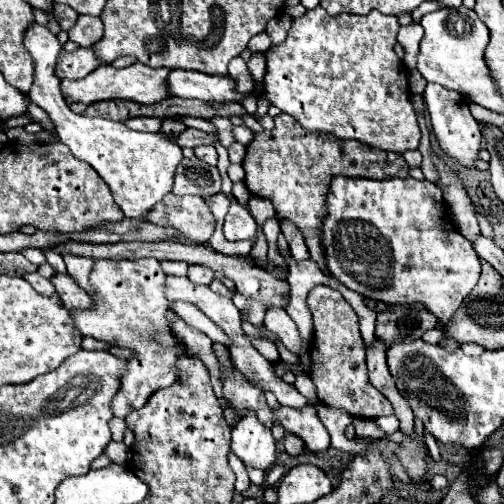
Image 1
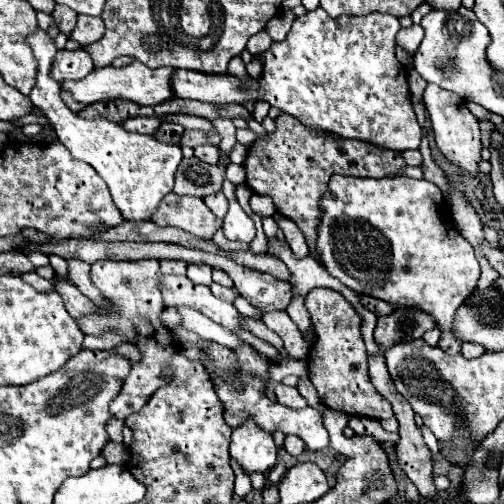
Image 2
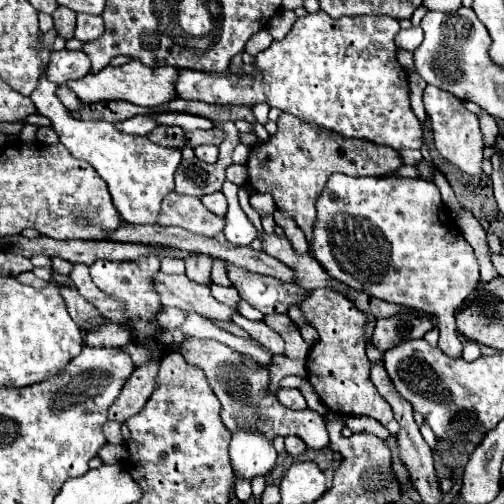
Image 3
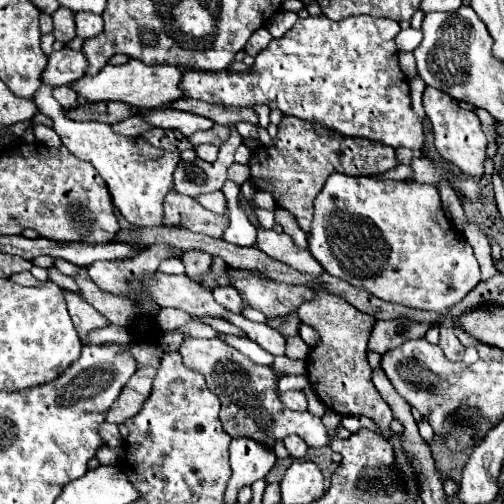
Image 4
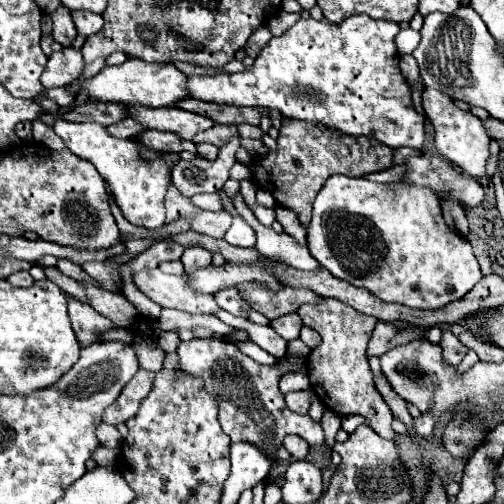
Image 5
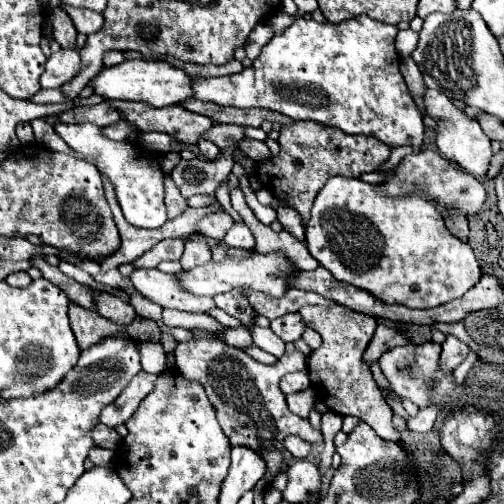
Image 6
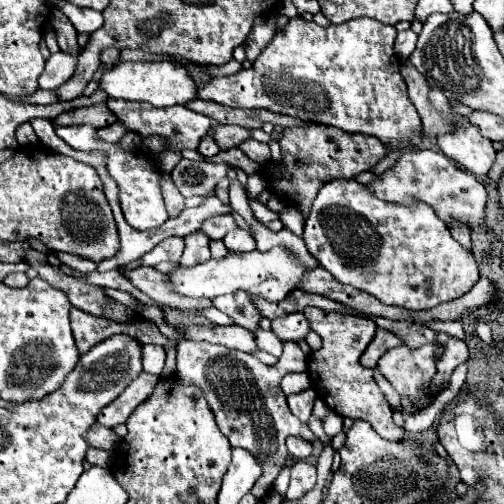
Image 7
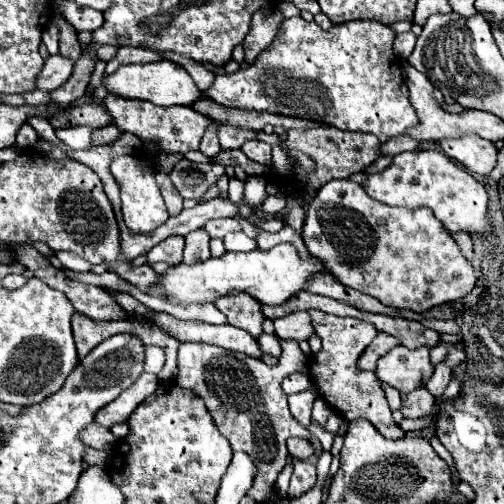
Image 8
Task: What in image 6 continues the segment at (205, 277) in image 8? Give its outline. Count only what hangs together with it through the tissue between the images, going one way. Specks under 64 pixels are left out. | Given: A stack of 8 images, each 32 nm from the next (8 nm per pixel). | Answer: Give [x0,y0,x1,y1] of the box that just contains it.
[176,252,300,298]

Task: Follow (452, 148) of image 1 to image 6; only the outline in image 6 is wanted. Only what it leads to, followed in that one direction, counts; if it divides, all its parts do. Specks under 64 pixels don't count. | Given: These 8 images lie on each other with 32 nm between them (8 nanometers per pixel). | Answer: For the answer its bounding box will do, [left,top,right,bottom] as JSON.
[426,90,492,176]

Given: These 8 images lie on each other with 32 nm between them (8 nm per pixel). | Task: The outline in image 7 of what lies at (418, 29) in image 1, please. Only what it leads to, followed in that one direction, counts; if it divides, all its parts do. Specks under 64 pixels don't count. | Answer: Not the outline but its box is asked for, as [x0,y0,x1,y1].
[394,30,418,60]

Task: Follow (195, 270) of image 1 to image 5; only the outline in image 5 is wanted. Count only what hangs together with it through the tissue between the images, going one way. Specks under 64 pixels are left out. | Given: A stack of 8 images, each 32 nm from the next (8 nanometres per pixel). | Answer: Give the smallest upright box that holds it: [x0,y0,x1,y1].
[180,248,212,274]

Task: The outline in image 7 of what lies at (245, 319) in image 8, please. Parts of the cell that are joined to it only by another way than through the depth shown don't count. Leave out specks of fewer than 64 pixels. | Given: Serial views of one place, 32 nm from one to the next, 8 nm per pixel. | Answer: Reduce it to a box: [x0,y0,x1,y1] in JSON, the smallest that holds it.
[212,292,260,334]

